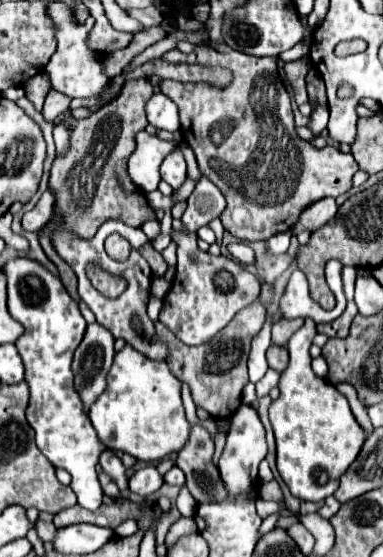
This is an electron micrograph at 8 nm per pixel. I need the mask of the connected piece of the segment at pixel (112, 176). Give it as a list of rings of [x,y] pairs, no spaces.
[[[133,78],[123,84],[123,90],[115,100],[105,104],[93,116],[83,118],[83,120],[75,120],[75,118],[65,120],[65,124],[71,126],[71,146],[65,156],[61,156],[59,160],[53,162],[53,166],[49,170],[49,188],[57,194],[57,208],[55,208],[53,218],[65,220],[67,222],[65,226],[71,232],[75,232],[77,236],[93,238],[95,232],[99,230],[99,226],[109,218],[123,220],[127,226],[141,226],[147,220],[155,220],[155,212],[149,208],[145,192],[141,188],[137,188],[127,174],[127,158],[135,150],[135,134],[139,130],[145,130],[145,126],[149,124],[147,116],[145,116],[145,104],[151,96],[153,96],[153,86],[149,84],[149,80]]]

